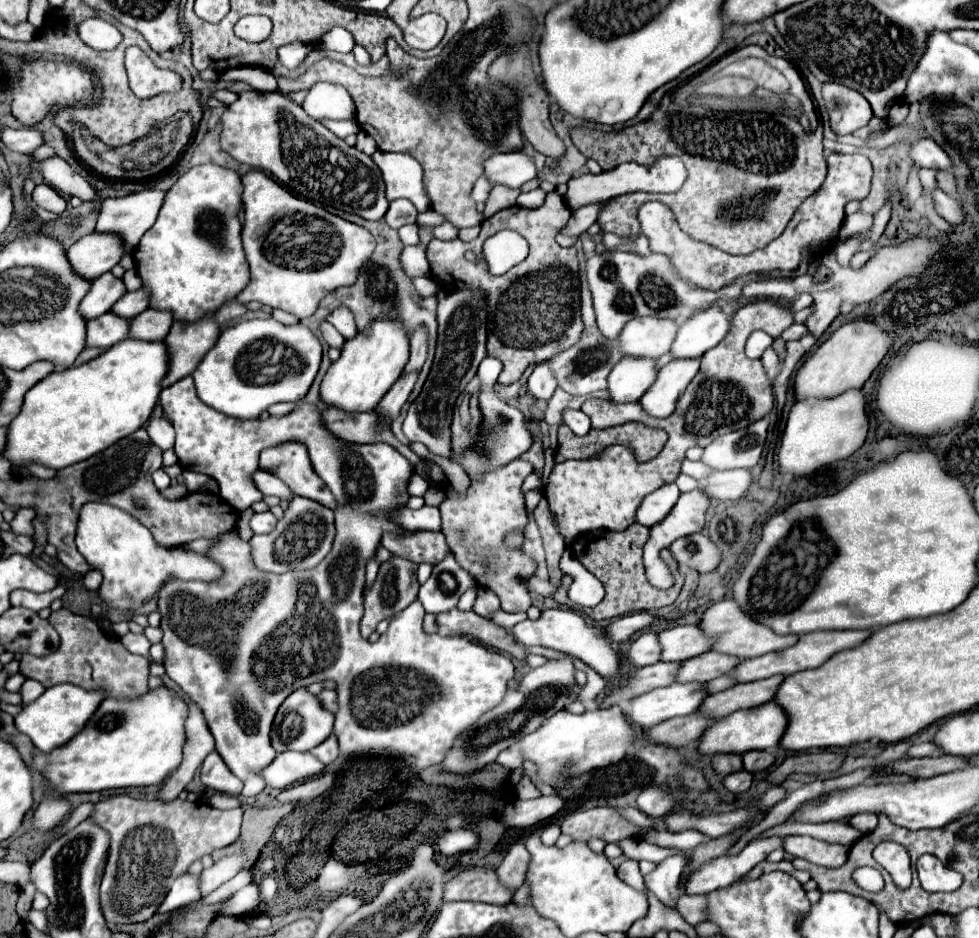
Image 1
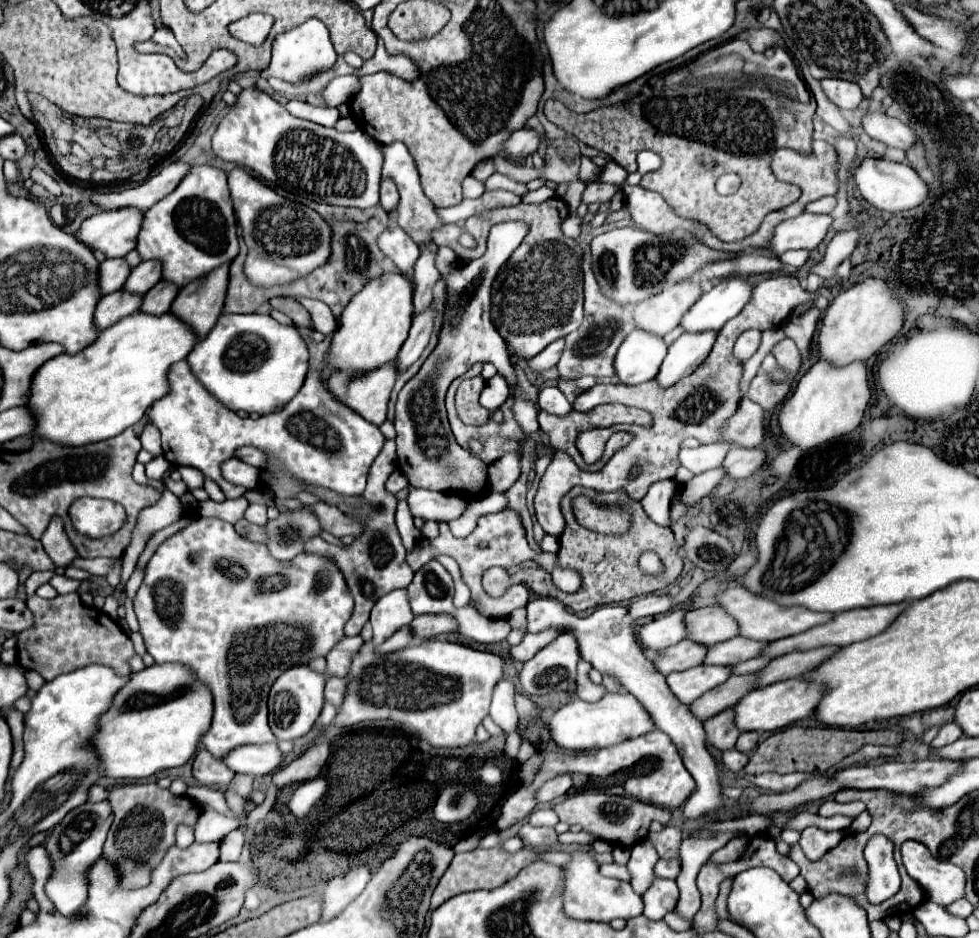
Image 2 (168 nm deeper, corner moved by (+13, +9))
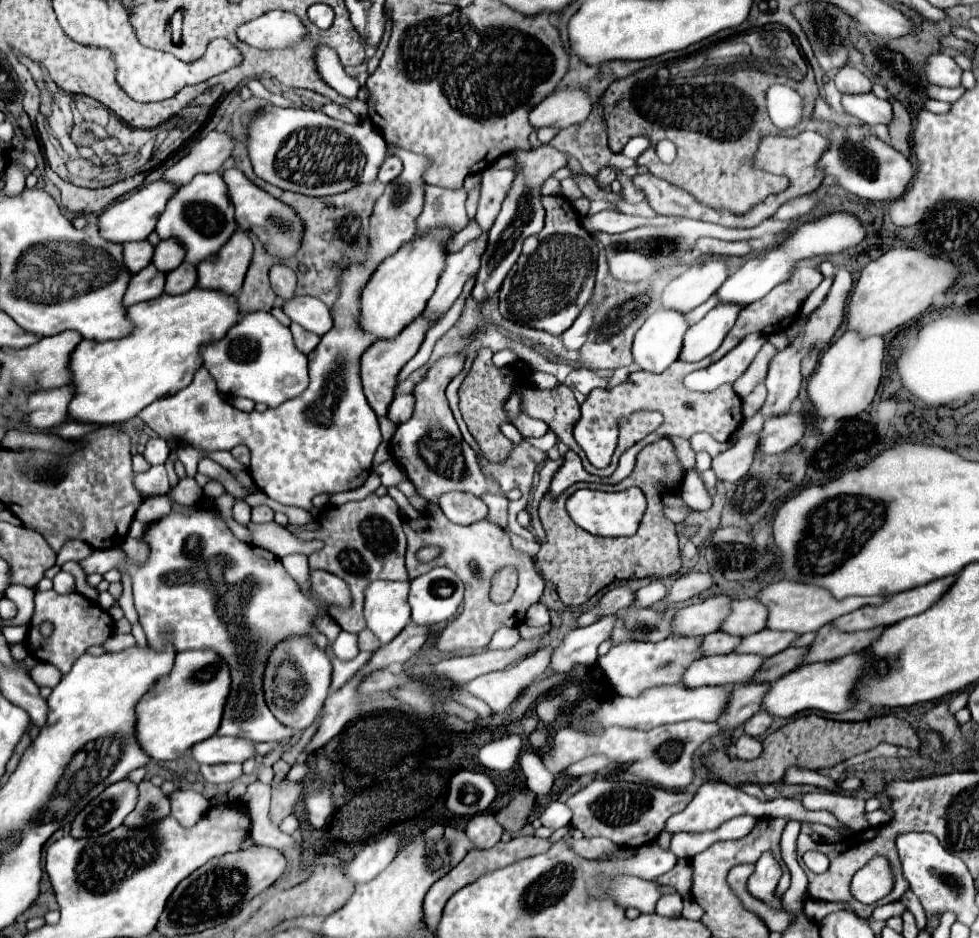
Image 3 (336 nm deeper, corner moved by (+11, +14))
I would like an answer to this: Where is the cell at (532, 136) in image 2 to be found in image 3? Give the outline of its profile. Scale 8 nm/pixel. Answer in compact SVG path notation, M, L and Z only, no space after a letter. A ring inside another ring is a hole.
M581 88L575 90L555 90L549 98L537 104L531 114L529 122L535 130L553 126L553 128L567 128L571 124L579 124L589 116L591 100L589 94Z

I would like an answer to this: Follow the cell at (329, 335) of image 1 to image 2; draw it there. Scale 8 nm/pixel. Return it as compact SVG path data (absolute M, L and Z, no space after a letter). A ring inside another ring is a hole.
M275 297L275 299L271 299L271 305L273 305L273 309L279 309L285 315L289 315L295 321L295 325L309 327L309 323L311 323L309 313L303 309L303 305L299 301L295 301L291 297Z

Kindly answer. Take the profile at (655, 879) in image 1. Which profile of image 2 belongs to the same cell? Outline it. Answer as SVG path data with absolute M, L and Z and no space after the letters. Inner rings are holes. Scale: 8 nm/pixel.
M655 879L653 885L647 889L643 895L645 901L645 911L643 915L657 921L663 919L665 913L673 911L679 901L679 889L677 883L671 879Z

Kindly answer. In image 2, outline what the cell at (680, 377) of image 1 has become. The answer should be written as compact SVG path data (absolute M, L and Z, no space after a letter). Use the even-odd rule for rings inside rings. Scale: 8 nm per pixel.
M717 331L701 333L683 333L669 347L669 353L655 377L661 387L671 387L679 379L691 375L711 353L711 347L717 339Z

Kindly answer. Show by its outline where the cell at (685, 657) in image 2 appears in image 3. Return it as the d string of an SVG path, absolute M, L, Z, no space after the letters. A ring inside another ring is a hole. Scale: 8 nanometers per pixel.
M713 632L713 634L703 636L703 640L701 640L701 654L703 656L729 654L733 650L733 646L737 646L737 642L741 642L741 638L733 638L729 634Z

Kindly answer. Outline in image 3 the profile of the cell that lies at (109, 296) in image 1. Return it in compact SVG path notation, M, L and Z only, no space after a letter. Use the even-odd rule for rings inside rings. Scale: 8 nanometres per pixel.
M147 240L123 244L123 264L129 270L129 274L137 274L137 270L149 266L151 256L153 256L153 246Z

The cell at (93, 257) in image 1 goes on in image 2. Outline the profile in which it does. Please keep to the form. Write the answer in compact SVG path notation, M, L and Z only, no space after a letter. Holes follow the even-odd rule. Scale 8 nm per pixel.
M135 207L101 211L83 221L81 229L77 231L77 239L83 241L91 249L99 249L105 257L125 257L129 251L133 251L137 247L137 235L139 235L139 227L143 223L143 215L145 215L145 211L137 211Z

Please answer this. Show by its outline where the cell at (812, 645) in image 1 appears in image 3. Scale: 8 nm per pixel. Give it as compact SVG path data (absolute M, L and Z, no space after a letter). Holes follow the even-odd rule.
M941 578L941 582L929 582L905 594L893 594L879 606L863 606L851 614L833 620L833 626L843 632L859 632L859 630L873 630L877 626L891 626L903 618L925 612L953 584L953 580L955 578Z

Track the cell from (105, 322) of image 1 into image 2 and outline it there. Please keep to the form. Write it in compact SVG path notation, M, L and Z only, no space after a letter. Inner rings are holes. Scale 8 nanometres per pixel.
M119 289L115 293L109 293L105 295L99 305L97 305L97 311L95 311L95 325L97 329L107 329L111 325L115 325L119 319L139 311L143 303L143 295L135 295L135 293L129 293L125 289Z

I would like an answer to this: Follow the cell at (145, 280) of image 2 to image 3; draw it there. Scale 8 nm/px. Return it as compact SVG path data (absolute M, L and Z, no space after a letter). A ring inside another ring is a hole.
M161 240L157 246L155 246L155 252L153 252L153 258L151 258L151 264L161 270L161 272L169 272L173 268L177 268L181 262L183 262L183 250L179 246L177 240Z

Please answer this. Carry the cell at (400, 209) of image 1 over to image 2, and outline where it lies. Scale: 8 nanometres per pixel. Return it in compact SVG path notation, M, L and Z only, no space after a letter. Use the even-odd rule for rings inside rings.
M383 179L381 181L381 205L385 211L391 211L395 205L399 203L399 193L395 183L391 183L391 179Z

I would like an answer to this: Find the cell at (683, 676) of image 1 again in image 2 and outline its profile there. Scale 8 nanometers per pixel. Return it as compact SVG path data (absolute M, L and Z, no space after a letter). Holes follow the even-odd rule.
M735 637L735 639L729 639L729 641L709 647L705 663L707 665L737 665L741 661L759 657L759 651L763 651L765 645L767 643Z

